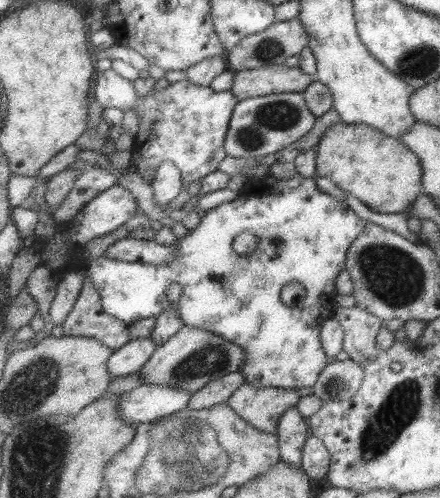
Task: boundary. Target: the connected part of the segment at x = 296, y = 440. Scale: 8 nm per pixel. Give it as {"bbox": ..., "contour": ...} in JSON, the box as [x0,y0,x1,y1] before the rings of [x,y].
{"bbox":[277,406,309,468],"contour":[[[294,406],[286,410],[277,423],[278,453],[284,463],[300,468],[305,439],[309,435],[308,424]]]}

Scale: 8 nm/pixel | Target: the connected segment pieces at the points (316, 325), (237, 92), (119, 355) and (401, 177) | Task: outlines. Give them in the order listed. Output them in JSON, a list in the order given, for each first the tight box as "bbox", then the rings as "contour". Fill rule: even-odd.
[{"bbox":[84,173,366,389],"contour":[[[267,173],[257,179],[256,189],[238,193],[234,200],[223,202],[206,210],[195,228],[187,231],[174,248],[174,257],[166,263],[151,264],[123,262],[115,258],[98,256],[87,262],[84,276],[91,279],[99,291],[103,309],[115,318],[130,324],[135,320],[156,317],[170,306],[166,290],[173,282],[179,284],[181,295],[174,304],[178,317],[185,326],[208,330],[242,349],[242,363],[238,372],[251,386],[299,389],[313,387],[318,374],[328,363],[319,340],[323,321],[332,316],[337,292],[335,278],[346,266],[346,252],[366,221],[335,197],[320,192],[315,179],[303,178],[296,173],[291,178],[275,178]],[[242,230],[250,230],[259,237],[253,252],[239,255],[231,248],[232,238]],[[275,239],[280,243],[275,245]],[[297,281],[306,290],[305,299],[294,307],[285,306],[279,298],[281,287]]]},{"bbox":[229,63,316,101],"contour":[[[283,63],[268,65],[259,69],[234,72],[229,93],[237,101],[241,101],[267,94],[303,92],[315,80],[316,78],[303,74],[299,66],[287,68]]]},{"bbox":[107,336,156,378],"contour":[[[150,336],[127,341],[107,360],[107,369],[111,373],[111,378],[124,377],[137,372],[148,361],[156,346]]]},{"bbox":[316,121,422,212],"contour":[[[337,121],[323,131],[317,144],[316,173],[360,200],[373,212],[403,212],[422,192],[417,156],[399,142],[366,124]]]}]

